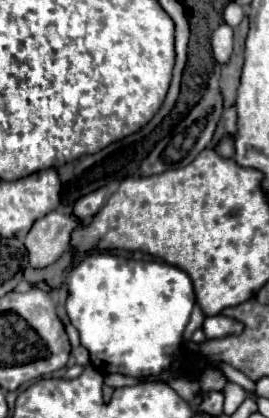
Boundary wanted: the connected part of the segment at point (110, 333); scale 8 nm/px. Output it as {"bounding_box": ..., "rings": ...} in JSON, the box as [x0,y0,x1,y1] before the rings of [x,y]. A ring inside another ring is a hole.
{"bounding_box":[66,252,194,378],"rings":[[[106,252],[88,254],[68,278],[66,312],[80,334],[80,344],[90,352],[90,362],[100,374],[120,372],[134,378],[150,378],[170,368],[182,344],[182,332],[194,308],[194,290],[186,272],[164,262],[134,262]]]}

